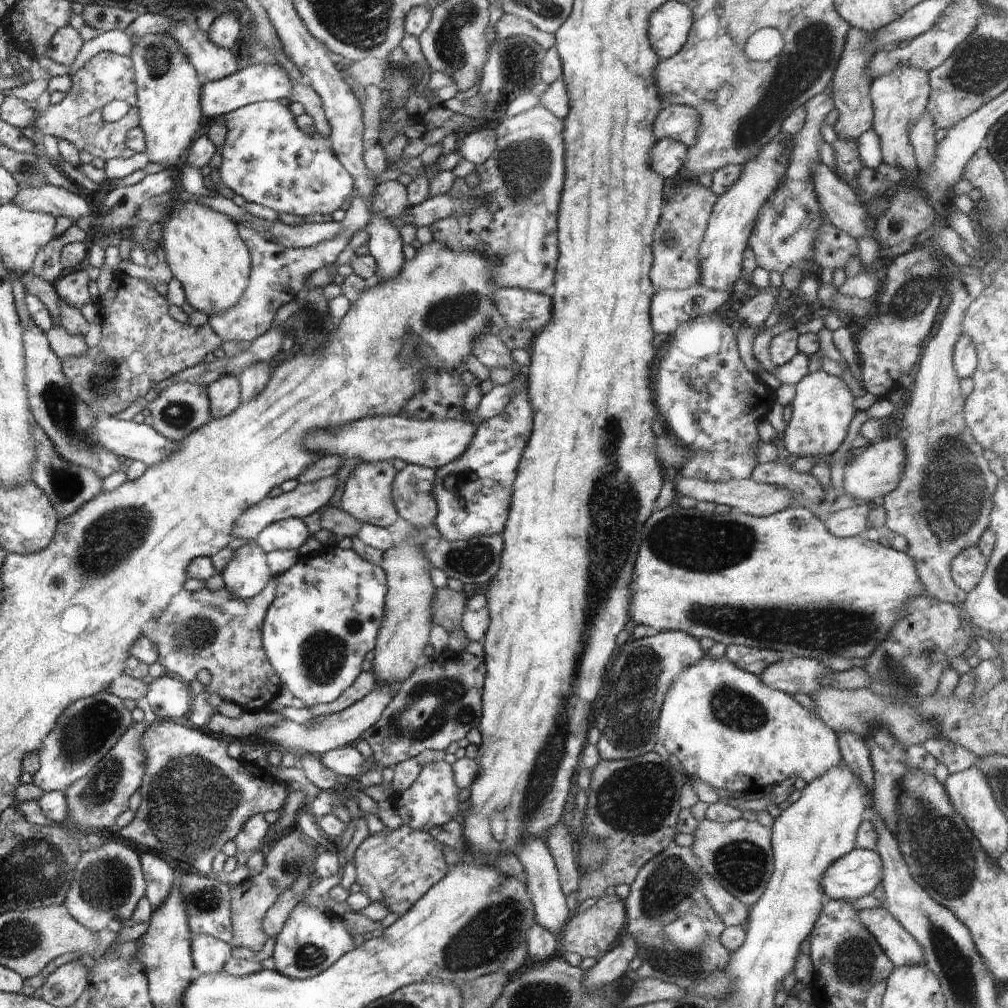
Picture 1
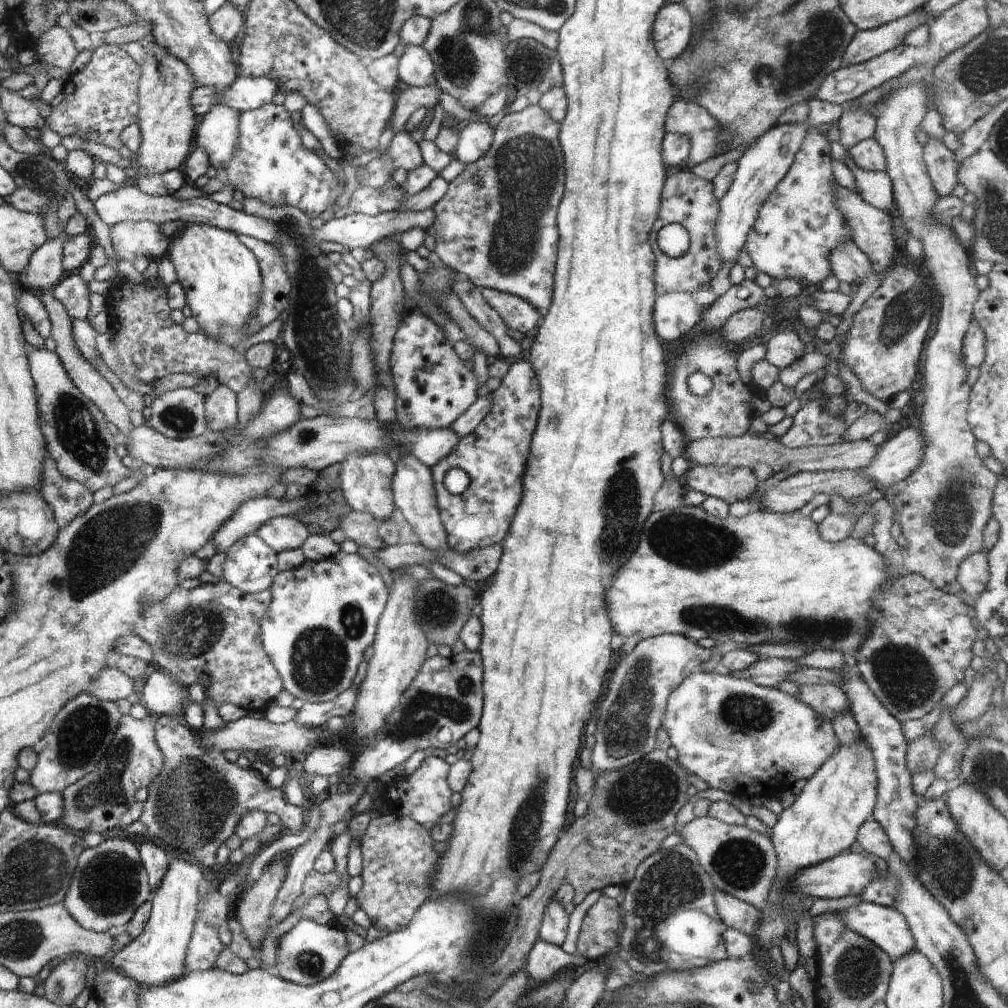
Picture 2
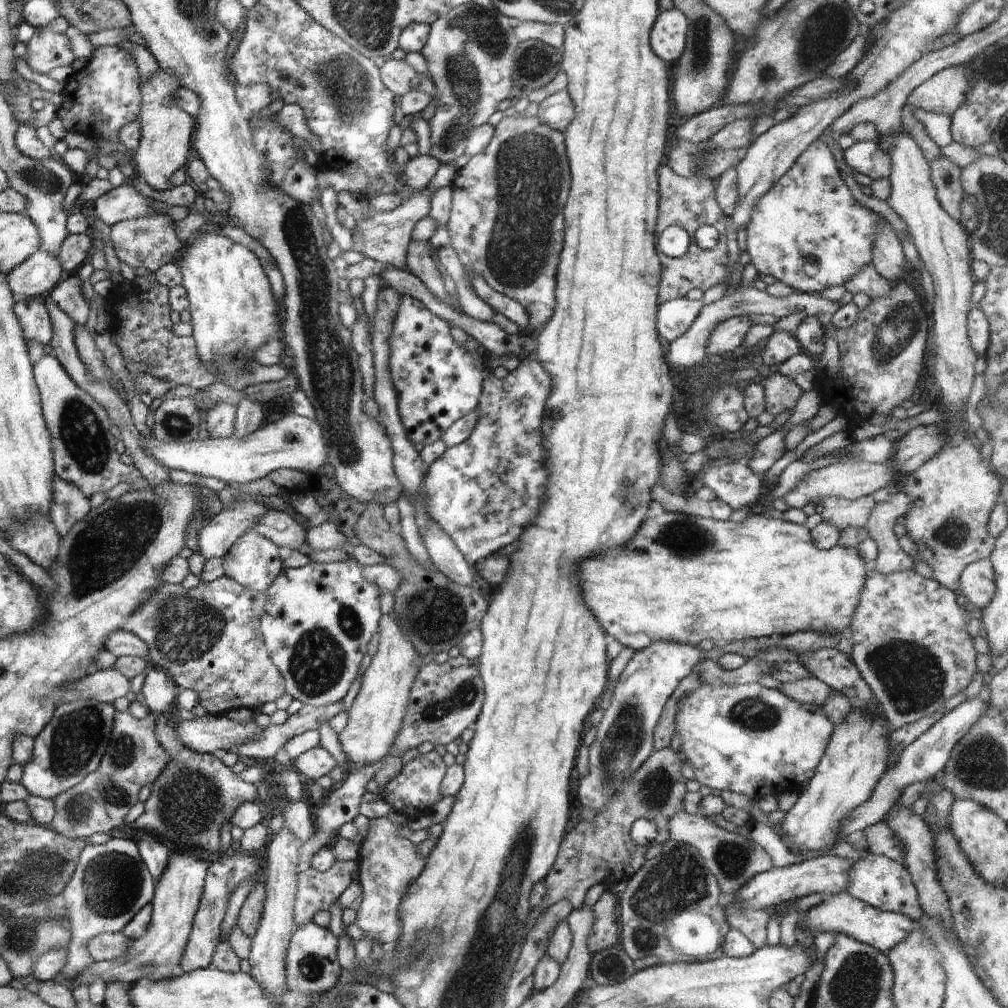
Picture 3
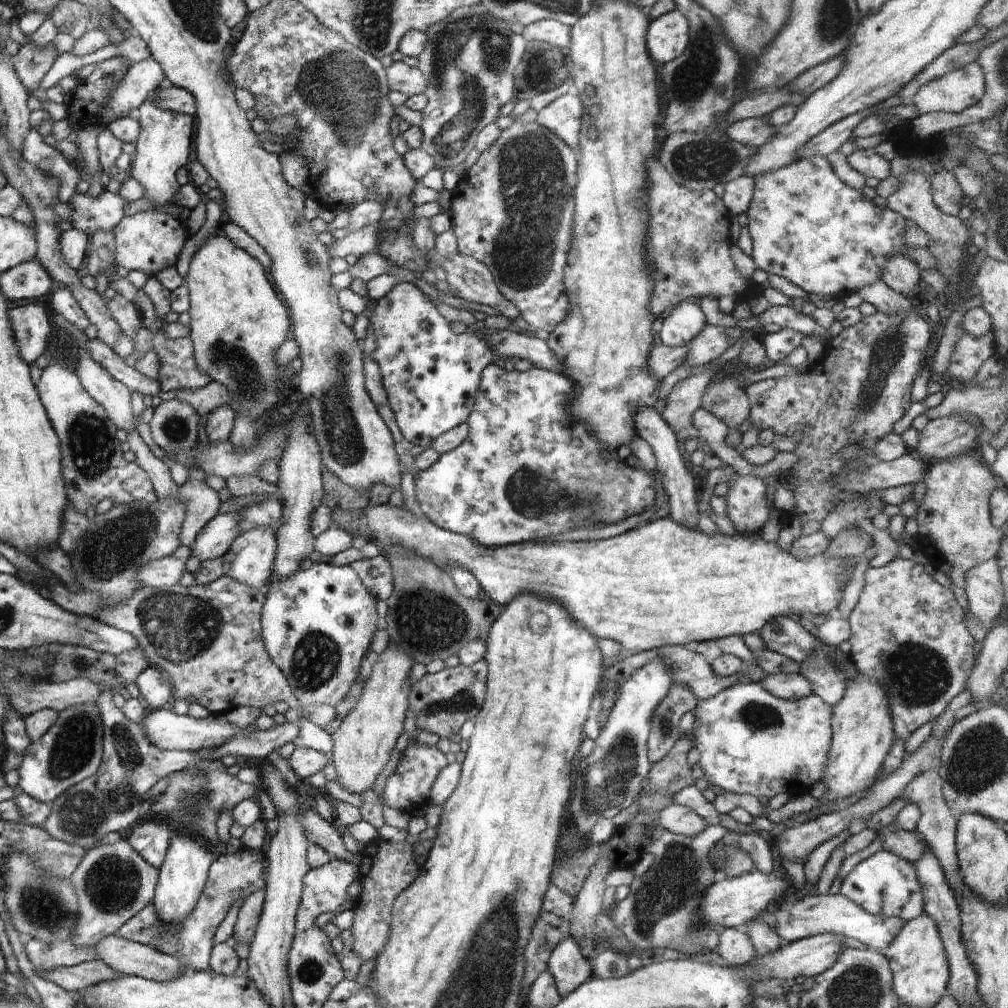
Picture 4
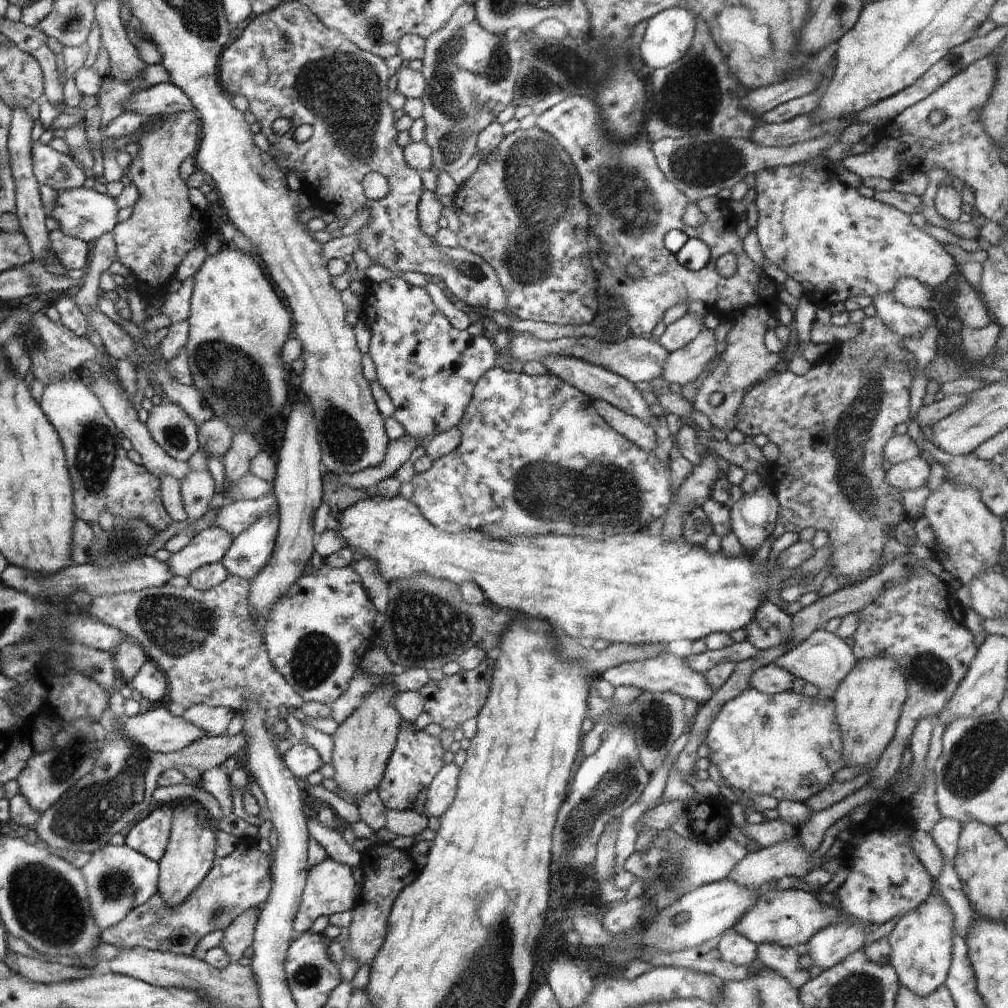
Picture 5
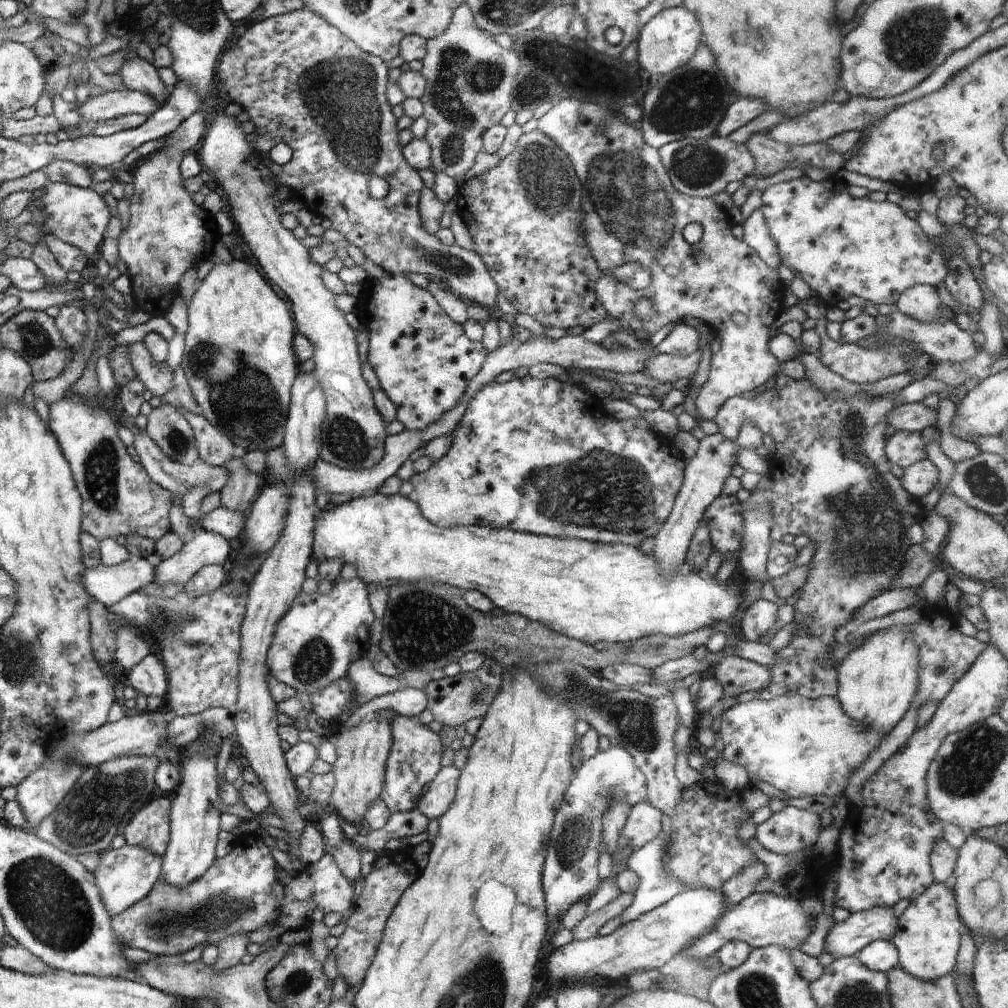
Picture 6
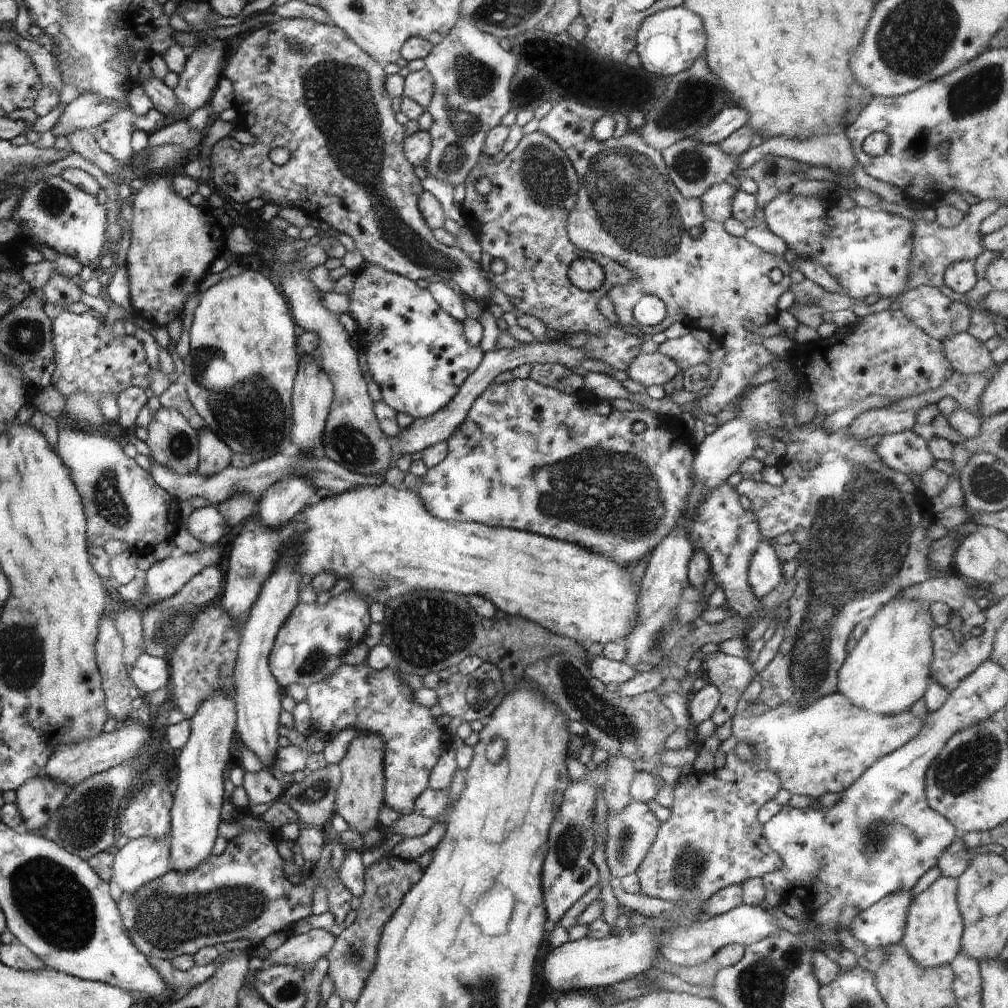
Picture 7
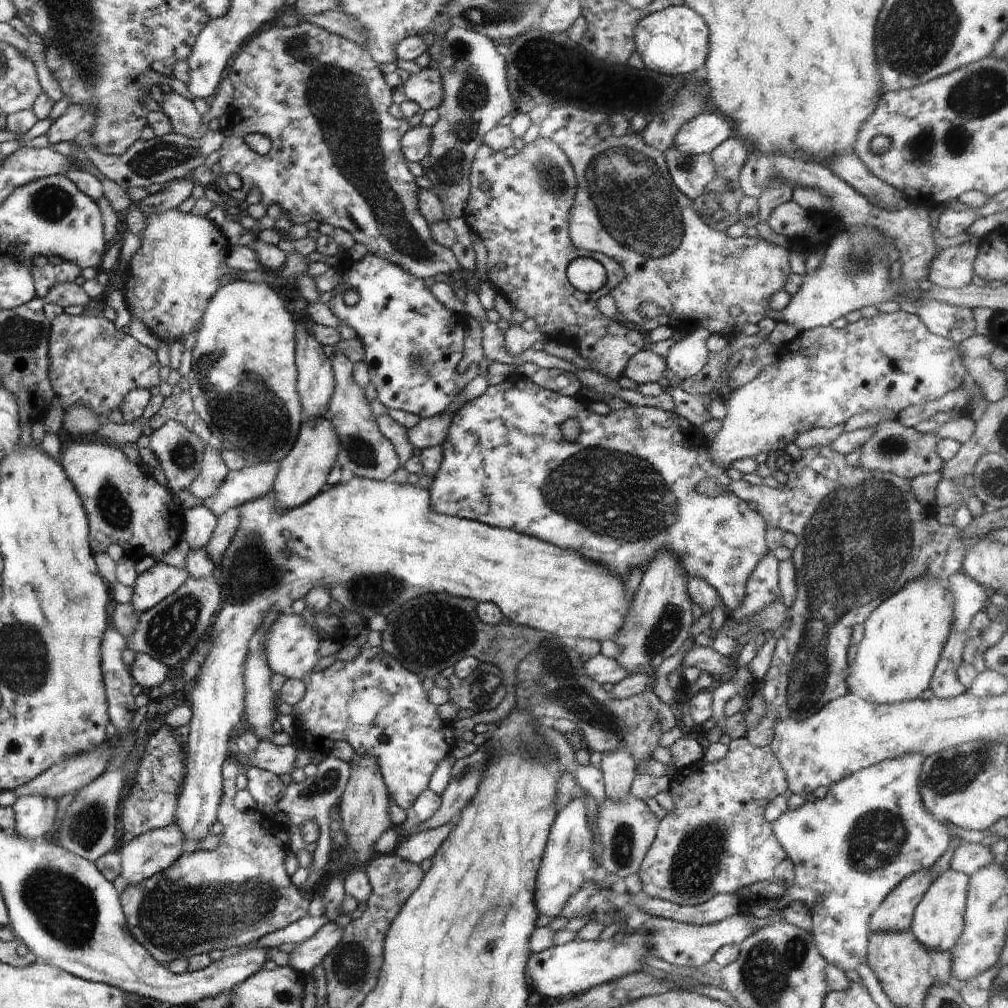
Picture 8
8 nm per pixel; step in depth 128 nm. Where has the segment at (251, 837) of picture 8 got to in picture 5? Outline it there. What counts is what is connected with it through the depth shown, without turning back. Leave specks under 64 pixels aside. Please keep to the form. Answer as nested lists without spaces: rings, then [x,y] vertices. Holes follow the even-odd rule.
[[[240,843],[225,857],[215,857],[210,872],[182,904],[170,908],[160,894],[151,896],[143,905],[132,909],[118,925],[102,932],[101,941],[114,946],[147,948],[192,957],[202,938],[214,930],[227,929],[232,922],[248,909],[261,910],[272,890],[271,856],[258,845]],[[328,857],[324,862],[320,862],[316,866],[309,869],[302,896],[300,896],[300,906],[296,908],[296,916],[294,920],[295,933],[298,935],[305,933],[318,916],[330,916],[334,913],[350,911],[354,907],[356,893],[354,892],[356,882],[352,875],[353,869],[346,864],[340,864],[336,860]]]

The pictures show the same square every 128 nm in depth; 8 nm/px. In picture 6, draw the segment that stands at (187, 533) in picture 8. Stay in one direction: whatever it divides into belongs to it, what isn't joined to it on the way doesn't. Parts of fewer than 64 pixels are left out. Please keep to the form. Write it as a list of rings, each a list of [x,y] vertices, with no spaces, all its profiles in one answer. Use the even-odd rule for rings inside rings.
[[[218,507],[209,513],[200,513],[198,527],[206,532],[219,534],[226,540],[233,541],[245,528],[246,516]]]

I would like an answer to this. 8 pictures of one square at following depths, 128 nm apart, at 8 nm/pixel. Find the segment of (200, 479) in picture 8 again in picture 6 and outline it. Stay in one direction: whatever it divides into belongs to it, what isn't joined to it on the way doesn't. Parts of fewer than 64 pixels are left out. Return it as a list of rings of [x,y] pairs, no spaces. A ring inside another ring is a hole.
[[[184,408],[180,411],[193,428],[199,459],[204,464],[223,467],[228,460],[232,460],[237,455],[238,449],[228,435],[216,426],[212,426],[204,416],[192,414]]]

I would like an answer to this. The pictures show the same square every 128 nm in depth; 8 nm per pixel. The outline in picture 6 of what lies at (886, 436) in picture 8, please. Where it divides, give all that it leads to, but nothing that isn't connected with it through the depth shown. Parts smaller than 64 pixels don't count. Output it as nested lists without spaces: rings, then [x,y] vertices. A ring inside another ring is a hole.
[[[896,431],[886,441],[884,450],[891,466],[905,469],[916,462],[928,459],[926,445],[927,442],[921,433]]]

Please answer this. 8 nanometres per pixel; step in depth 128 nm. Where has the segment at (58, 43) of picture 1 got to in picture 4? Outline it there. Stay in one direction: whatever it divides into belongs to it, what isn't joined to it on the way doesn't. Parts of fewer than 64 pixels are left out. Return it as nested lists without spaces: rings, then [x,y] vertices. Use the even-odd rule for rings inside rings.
[[[23,42],[18,52],[12,57],[12,66],[27,91],[40,88],[40,84],[46,73],[52,68],[52,64],[59,56],[52,43],[46,48],[38,48],[32,42]]]

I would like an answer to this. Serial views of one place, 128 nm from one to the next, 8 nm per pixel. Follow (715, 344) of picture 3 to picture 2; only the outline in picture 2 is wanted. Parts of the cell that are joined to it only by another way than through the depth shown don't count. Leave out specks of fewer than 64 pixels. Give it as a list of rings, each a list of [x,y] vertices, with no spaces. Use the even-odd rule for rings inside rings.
[[[745,308],[734,312],[719,333],[726,343],[740,344],[762,328],[762,321],[766,316],[762,308]]]

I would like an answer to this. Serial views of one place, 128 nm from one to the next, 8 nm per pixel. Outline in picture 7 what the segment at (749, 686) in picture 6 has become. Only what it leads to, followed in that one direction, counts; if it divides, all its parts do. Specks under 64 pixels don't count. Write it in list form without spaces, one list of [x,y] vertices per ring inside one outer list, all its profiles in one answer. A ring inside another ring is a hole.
[[[700,651],[698,656],[705,668],[705,678],[720,691],[721,697],[711,720],[717,727],[722,726],[724,722],[732,720],[737,712],[738,700],[752,680],[757,678],[757,672],[745,658],[728,656],[720,651],[714,654],[703,654]]]

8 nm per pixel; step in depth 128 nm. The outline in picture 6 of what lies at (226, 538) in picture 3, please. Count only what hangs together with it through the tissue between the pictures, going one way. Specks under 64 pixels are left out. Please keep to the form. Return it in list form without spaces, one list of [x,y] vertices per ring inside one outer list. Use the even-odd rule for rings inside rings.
[[[197,528],[192,540],[183,543],[183,547],[176,554],[165,557],[155,567],[154,582],[163,586],[166,591],[166,584],[184,584],[204,566],[223,566],[227,559],[232,559],[233,554],[229,540]]]

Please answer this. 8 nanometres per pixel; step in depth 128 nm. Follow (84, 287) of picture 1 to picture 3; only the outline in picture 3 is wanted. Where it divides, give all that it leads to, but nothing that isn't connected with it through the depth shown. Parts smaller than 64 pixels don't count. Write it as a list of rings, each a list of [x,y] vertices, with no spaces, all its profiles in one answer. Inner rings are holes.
[[[78,274],[64,277],[64,280],[49,292],[49,300],[65,312],[75,324],[86,324],[90,307],[88,300],[84,298],[82,281]]]

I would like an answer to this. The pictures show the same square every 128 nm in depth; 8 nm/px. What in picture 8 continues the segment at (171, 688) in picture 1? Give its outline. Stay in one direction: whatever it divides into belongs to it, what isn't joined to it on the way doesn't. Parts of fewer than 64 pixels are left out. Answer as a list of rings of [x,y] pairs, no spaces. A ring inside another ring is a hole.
[[[135,653],[134,660],[128,668],[134,683],[139,684],[144,690],[160,686],[168,678],[168,670],[164,663],[144,653]]]

